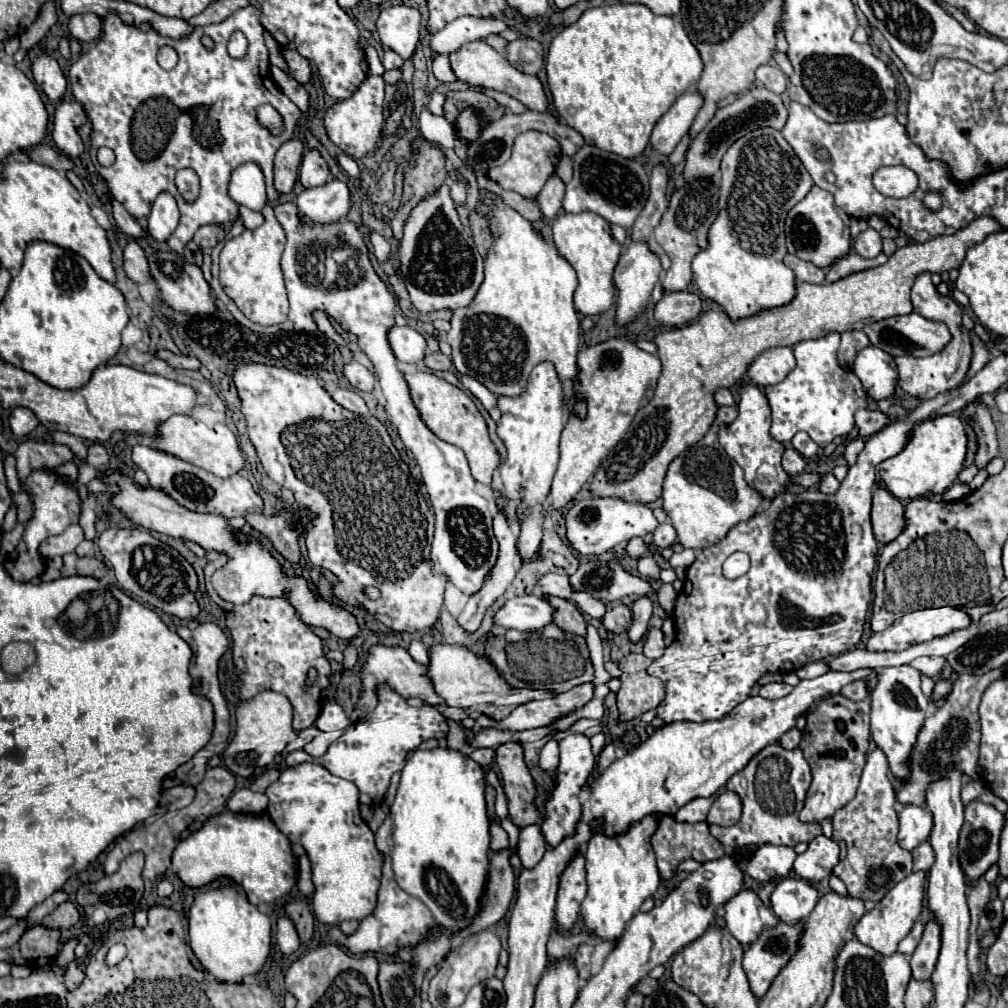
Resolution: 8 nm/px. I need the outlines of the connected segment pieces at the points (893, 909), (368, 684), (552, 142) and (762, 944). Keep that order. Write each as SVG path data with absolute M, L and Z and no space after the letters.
M917 871L907 875L903 881L899 881L871 911L867 911L859 923L855 925L855 937L863 943L873 947L877 953L889 957L897 953L897 945L903 937L909 935L913 923L917 921L925 897L925 873Z
M375 645L369 649L369 657L363 665L363 677L361 677L361 683L363 683L363 695L361 699L357 701L357 707L355 707L355 715L357 717L363 717L371 711L371 697L373 697L373 691L377 685L381 683L389 683L389 687L393 687L393 691L397 691L401 697L419 697L421 701L425 701L427 705L441 705L445 703L437 691L433 691L433 683L429 683L429 675L425 675L425 667L415 663L411 659L411 655L401 649L401 647L385 647L385 645Z
M529 131L529 133L517 135L509 161L503 163L501 167L489 169L487 175L489 175L489 179L497 181L503 189L515 191L515 193L523 195L525 199L535 199L539 195L541 187L545 185L545 181L555 173L559 159L561 159L561 147L559 147L557 139L553 139L551 135L541 133L541 131Z
M779 919L777 925L767 927L765 931L761 931L761 935L745 949L743 969L747 973L751 991L755 993L757 999L761 999L767 993L767 989L773 983L773 979L789 963L789 959L793 959L793 955L797 953L797 947L799 947L799 941L801 941L801 931L805 931L805 925L803 923L789 925L789 923L781 923L781 919Z

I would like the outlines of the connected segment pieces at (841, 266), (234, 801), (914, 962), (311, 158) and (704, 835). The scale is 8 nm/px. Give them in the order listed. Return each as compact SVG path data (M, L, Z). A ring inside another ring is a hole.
M847 253L845 257L837 259L829 269L827 269L827 275L825 275L825 283L833 283L837 279L843 279L851 273L857 273L857 271L863 271L863 269L869 269L869 267L877 267L877 265L883 265L887 261L887 255L881 253L873 259L865 259L857 253Z
M245 787L235 791L227 801L227 807L233 813L257 813L259 815L267 811L267 805L269 805L269 797L265 793L255 793Z
M929 919L925 925L921 943L917 945L913 957L911 957L911 969L915 979L929 979L935 971L937 955L941 951L941 925L937 919Z
M309 149L303 157L301 171L299 171L299 179L301 179L303 187L323 185L329 177L331 177L331 171L329 171L329 165L323 159L321 151L319 149Z
M665 815L659 821L659 829L655 831L655 835L651 837L651 845L655 849L657 855L657 867L663 879L669 879L675 871L675 867L679 865L679 861L683 859L697 859L697 861L711 861L711 859L719 859L725 855L723 845L709 833L707 823L677 823L675 817Z

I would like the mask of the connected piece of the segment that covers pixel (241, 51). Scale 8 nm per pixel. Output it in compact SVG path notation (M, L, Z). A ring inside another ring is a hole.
M241 31L233 33L229 39L229 55L233 55L233 59L241 59L241 55L245 55L245 51L247 51L245 35L241 35Z

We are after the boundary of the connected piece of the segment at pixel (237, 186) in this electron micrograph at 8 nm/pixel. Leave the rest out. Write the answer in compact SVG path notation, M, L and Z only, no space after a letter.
M247 161L239 165L229 179L229 197L235 203L243 203L249 209L261 212L267 204L267 193L263 171L257 163Z

